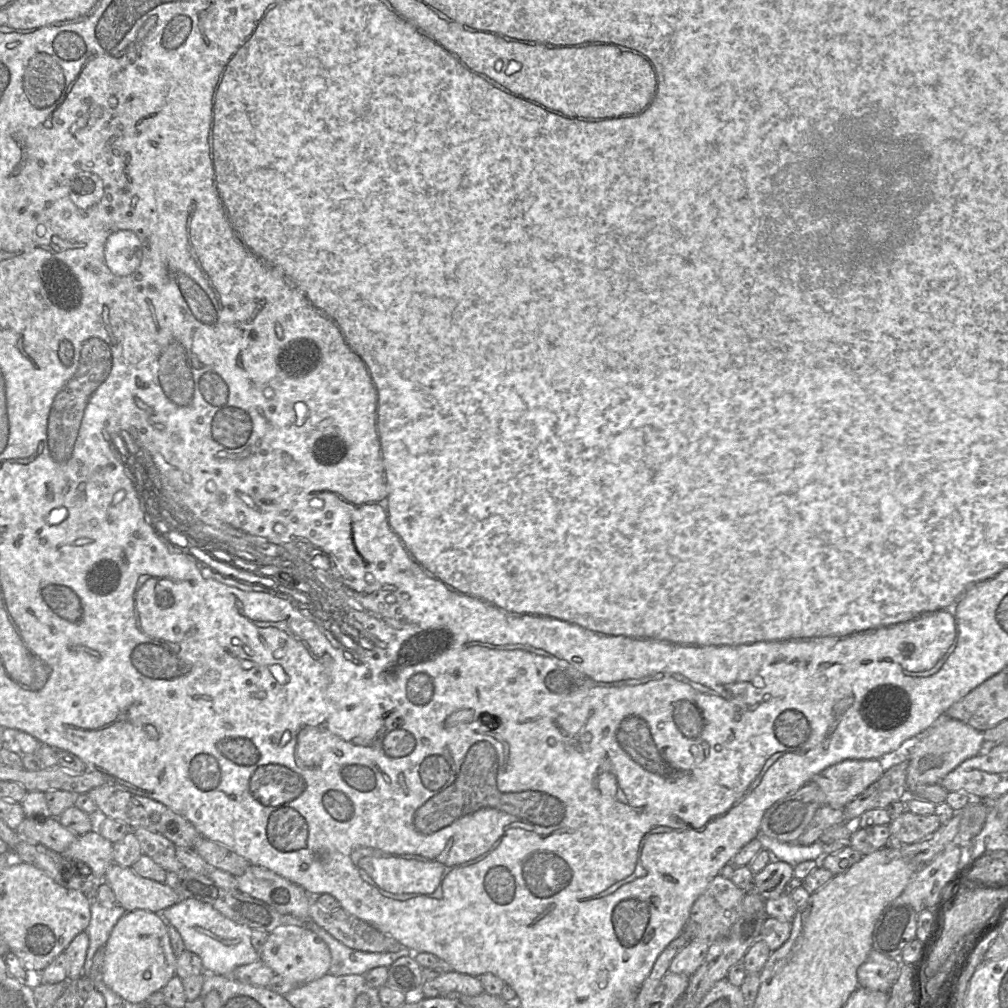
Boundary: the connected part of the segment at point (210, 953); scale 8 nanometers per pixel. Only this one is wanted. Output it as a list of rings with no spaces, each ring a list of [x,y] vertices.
[[[192,898],[182,899],[160,915],[179,932],[185,950],[199,956],[203,974],[231,976],[236,968],[260,959],[260,954],[251,944],[252,929],[230,920],[207,903]]]

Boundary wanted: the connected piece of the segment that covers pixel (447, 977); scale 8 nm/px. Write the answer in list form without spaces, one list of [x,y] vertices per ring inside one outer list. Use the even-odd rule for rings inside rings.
[[[451,970],[433,980],[425,981],[419,996],[425,998],[476,996],[483,992],[484,987],[478,977]]]

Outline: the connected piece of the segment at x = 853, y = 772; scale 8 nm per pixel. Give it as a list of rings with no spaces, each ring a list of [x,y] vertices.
[[[847,759],[831,765],[816,774],[815,782],[825,795],[825,804],[844,808],[887,770],[884,759]]]

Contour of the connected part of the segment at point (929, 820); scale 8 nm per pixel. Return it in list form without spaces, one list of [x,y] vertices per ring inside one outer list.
[[[908,810],[891,820],[890,844],[912,844],[932,835],[940,826],[937,815],[918,815]]]

